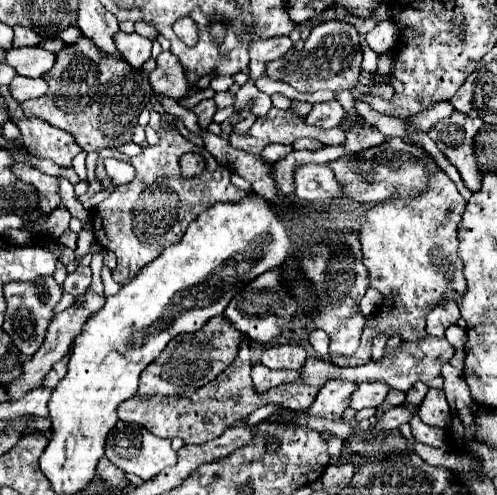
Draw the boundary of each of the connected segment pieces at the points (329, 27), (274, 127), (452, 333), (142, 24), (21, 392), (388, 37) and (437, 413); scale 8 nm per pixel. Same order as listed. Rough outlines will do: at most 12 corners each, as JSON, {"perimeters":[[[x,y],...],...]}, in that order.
{"perimeters":[[[330,19],[266,75],[302,93],[354,89],[360,35]],[[272,109],[234,147],[260,155],[270,143],[292,145],[300,137],[324,145],[346,141],[344,129],[308,125],[304,117]],[[458,325],[448,327],[446,339],[454,349],[464,349],[466,331]],[[140,19],[134,23],[138,35],[156,39],[158,31],[150,21]],[[86,291],[52,319],[44,343],[22,363],[20,377],[6,385],[8,401],[42,387],[46,373],[68,355],[84,319],[104,305]],[[394,21],[378,23],[366,33],[374,53],[392,51],[398,41]],[[428,389],[420,419],[432,427],[448,427],[442,389]]]}

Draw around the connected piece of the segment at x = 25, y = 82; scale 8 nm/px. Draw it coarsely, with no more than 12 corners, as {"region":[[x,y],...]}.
{"region":[[14,77],[10,95],[22,103],[46,95],[48,83]]}

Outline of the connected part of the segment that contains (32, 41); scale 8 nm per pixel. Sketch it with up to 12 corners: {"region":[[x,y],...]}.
{"region":[[14,27],[14,49],[36,47],[42,37],[26,27]]}

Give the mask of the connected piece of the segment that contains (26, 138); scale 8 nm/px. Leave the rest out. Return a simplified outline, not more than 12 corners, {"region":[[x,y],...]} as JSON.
{"region":[[14,119],[22,143],[70,169],[80,153],[66,131],[40,119]]}

